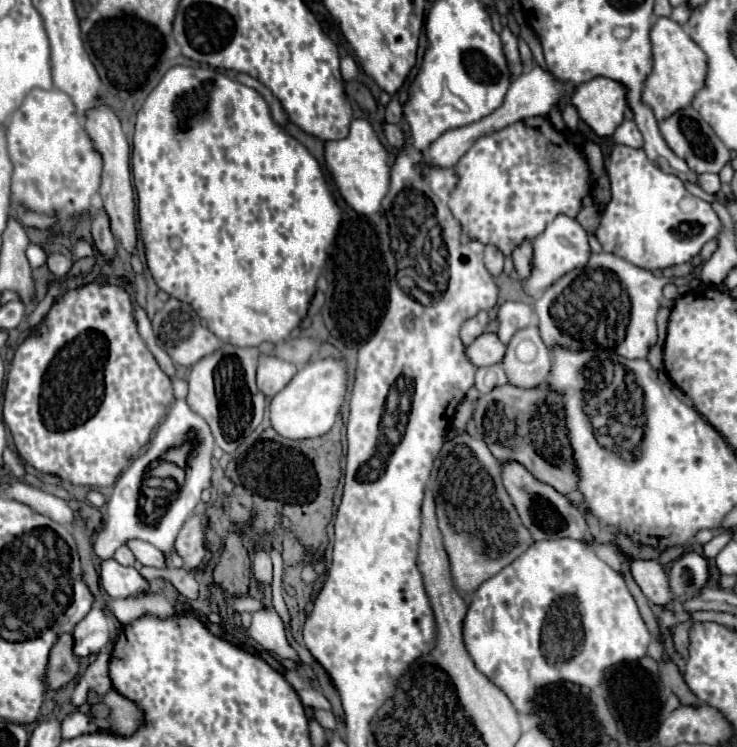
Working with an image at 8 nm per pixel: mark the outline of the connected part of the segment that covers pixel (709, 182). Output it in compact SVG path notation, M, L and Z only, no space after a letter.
M701 174L699 176L699 186L709 194L719 194L721 192L719 174Z

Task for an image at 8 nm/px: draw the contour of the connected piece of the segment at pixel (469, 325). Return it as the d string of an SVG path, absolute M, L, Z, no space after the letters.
M481 312L481 314L477 314L475 318L471 318L469 322L465 322L463 328L461 328L461 340L463 340L463 344L469 346L477 336L485 334L487 324L489 324L487 312Z

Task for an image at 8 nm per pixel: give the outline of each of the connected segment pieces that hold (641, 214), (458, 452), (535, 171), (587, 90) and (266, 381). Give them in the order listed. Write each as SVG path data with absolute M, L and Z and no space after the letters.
M615 144L605 168L611 184L611 200L603 208L595 230L605 252L653 272L691 262L703 244L719 234L721 220L711 204L689 194L677 176L665 174L641 148Z
M467 432L453 436L441 448L429 490L435 494L439 530L451 560L453 582L459 590L477 590L481 582L501 572L535 542L503 486L501 464L489 454L485 442Z
M545 116L527 118L479 138L455 168L459 184L449 198L449 208L463 224L463 240L477 238L483 244L491 242L505 256L523 238L533 240L541 234L545 224L557 214L575 218L581 198L591 190L583 154L555 132Z
M593 78L575 88L571 104L599 138L607 138L623 120L627 108L625 88L609 78Z
M261 354L257 366L257 388L271 398L287 386L295 372L297 366L293 366L291 362L285 362L273 354Z

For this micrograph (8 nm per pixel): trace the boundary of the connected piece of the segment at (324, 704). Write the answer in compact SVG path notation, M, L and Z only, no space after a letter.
M308 688L297 692L298 696L305 707L312 709L330 710L331 704L327 698L319 691Z

